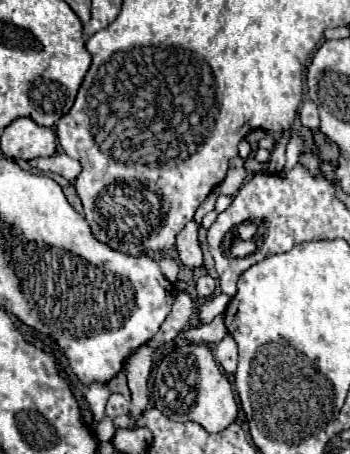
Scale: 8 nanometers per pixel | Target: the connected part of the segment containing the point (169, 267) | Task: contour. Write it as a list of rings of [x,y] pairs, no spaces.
[[[162,256],[162,258],[158,260],[158,264],[160,264],[164,276],[166,276],[170,282],[176,282],[176,280],[178,280],[178,262],[176,262],[174,258],[164,258],[164,256]]]

